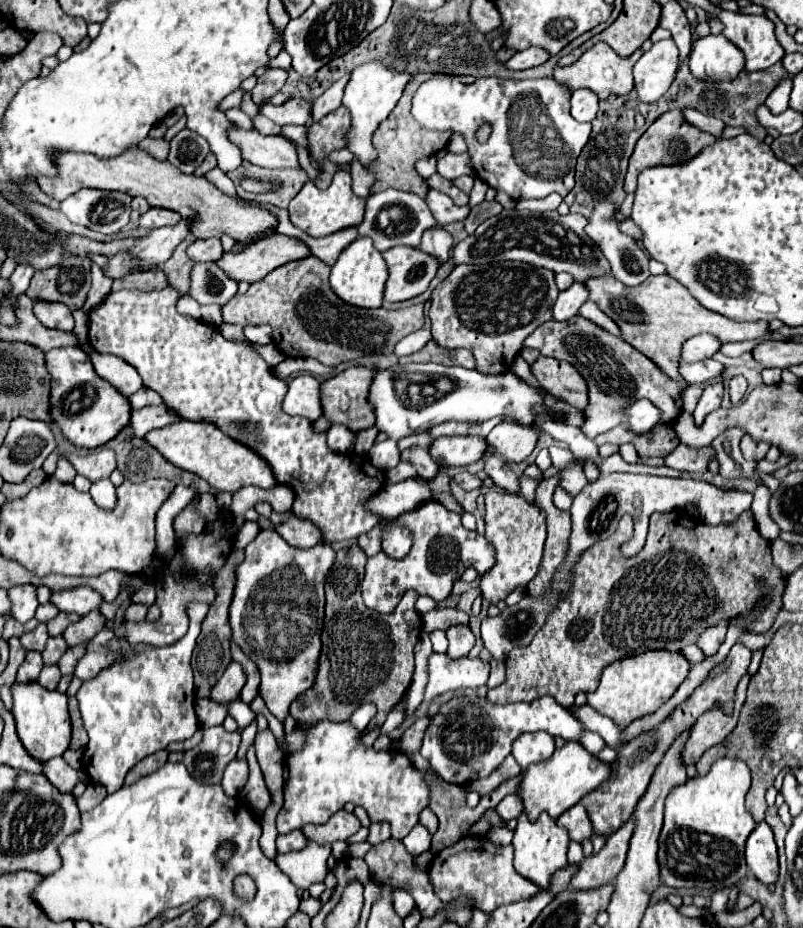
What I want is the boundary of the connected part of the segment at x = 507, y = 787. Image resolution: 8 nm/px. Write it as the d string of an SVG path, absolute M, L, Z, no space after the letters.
M434 771L424 773L424 779L426 779L428 789L430 789L430 805L428 805L428 807L430 807L430 809L438 815L438 819L440 819L440 827L438 827L438 831L432 835L432 845L430 845L430 851L432 851L432 853L438 853L438 851L442 851L444 847L452 845L456 839L462 839L462 835L468 835L470 825L476 823L476 821L482 817L482 813L488 809L495 809L506 795L516 792L522 779L522 774L507 780L490 795L481 797L479 804L477 807L474 807L474 809L470 809L470 807L466 805L466 801L464 801L464 795L466 795L466 789L464 789L464 787L452 785L452 783L442 783L440 775L436 775Z

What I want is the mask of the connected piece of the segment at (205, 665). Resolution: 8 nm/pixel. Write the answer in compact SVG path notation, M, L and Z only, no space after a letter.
M232 551L220 571L220 575L216 577L216 591L218 597L216 601L210 605L210 611L202 623L202 631L198 635L196 647L194 647L194 655L192 655L192 669L194 669L194 687L196 687L196 695L198 697L208 697L212 685L220 679L220 675L224 673L224 669L228 667L228 663L232 661L230 655L230 635L232 629L228 625L228 607L232 603L232 595L234 595L234 585L236 585L236 567L244 561L244 551Z

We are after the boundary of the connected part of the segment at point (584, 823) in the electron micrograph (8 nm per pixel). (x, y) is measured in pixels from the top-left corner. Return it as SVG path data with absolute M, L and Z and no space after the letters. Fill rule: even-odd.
M576 803L568 811L564 811L556 819L556 823L560 823L562 827L566 827L568 833L570 833L570 839L578 841L578 843L582 843L582 839L586 839L586 837L590 837L594 833L592 825L590 825L590 819L586 815L586 809L580 803Z

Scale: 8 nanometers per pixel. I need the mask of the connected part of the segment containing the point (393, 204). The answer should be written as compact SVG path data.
M386 189L366 199L366 215L358 227L358 233L362 237L370 237L378 247L378 251L388 251L390 247L396 247L396 245L418 247L422 233L432 225L436 225L436 221L422 197L418 197L412 191Z

